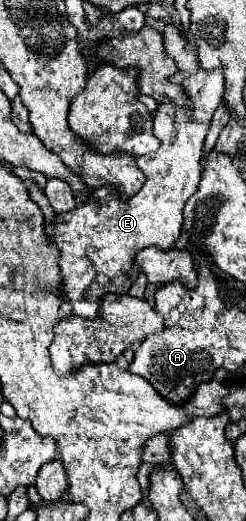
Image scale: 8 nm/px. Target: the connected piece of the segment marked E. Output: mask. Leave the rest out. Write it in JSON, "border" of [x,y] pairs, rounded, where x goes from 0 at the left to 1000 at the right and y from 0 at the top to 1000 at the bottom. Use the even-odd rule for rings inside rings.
{"border":[[[813,132],[813,140],[715,140],[699,159],[740,163],[748,179],[764,182],[772,209],[748,209],[707,194],[659,194],[618,217],[626,255],[650,267],[650,282],[642,290],[553,305],[561,324],[593,340],[577,363],[553,374],[496,382],[463,355],[423,355],[374,370],[390,386],[366,382],[276,409],[228,413],[220,420],[228,443],[203,451],[203,463],[220,463],[244,478],[252,559],[317,608],[398,608],[390,601],[407,597],[415,570],[431,562],[520,562],[561,528],[537,501],[569,478],[618,470],[691,478],[732,455],[740,401],[764,378],[797,370],[813,351],[829,267],[862,221],[902,198],[911,148],[894,136],[846,140]]]}

